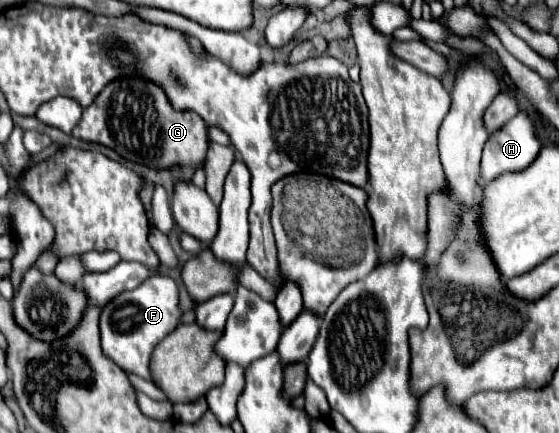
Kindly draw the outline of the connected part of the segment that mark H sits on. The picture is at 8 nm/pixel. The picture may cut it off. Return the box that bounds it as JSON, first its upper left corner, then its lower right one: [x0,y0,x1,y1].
[481,112,541,184]

